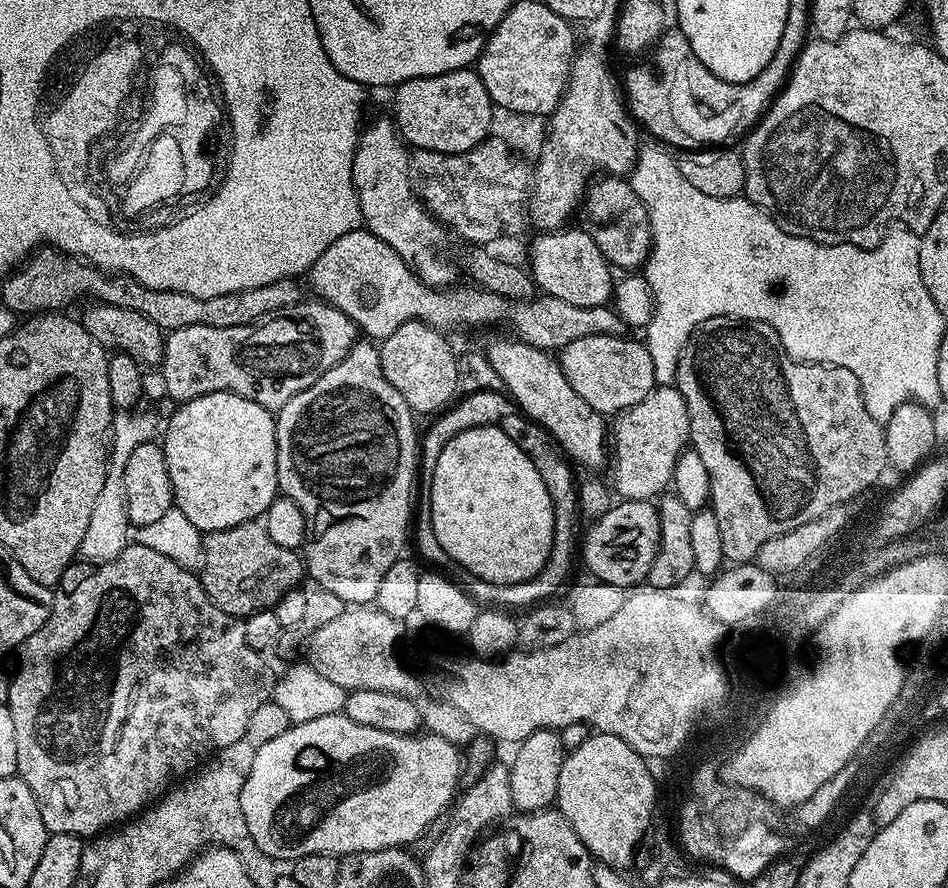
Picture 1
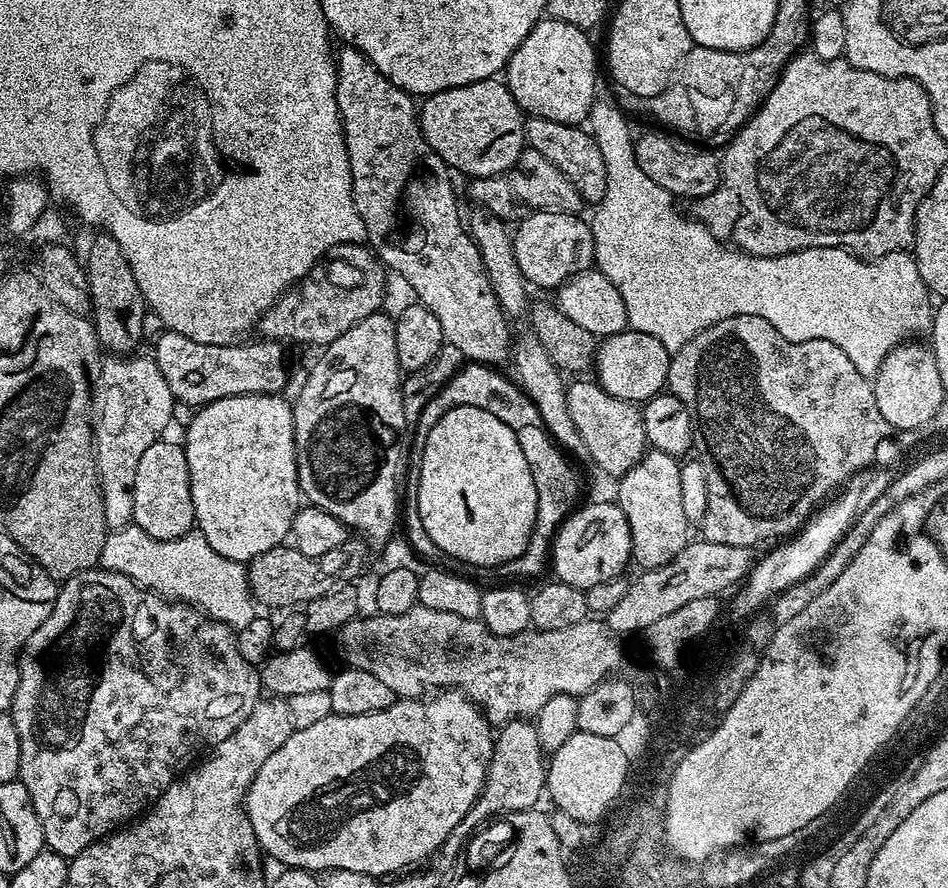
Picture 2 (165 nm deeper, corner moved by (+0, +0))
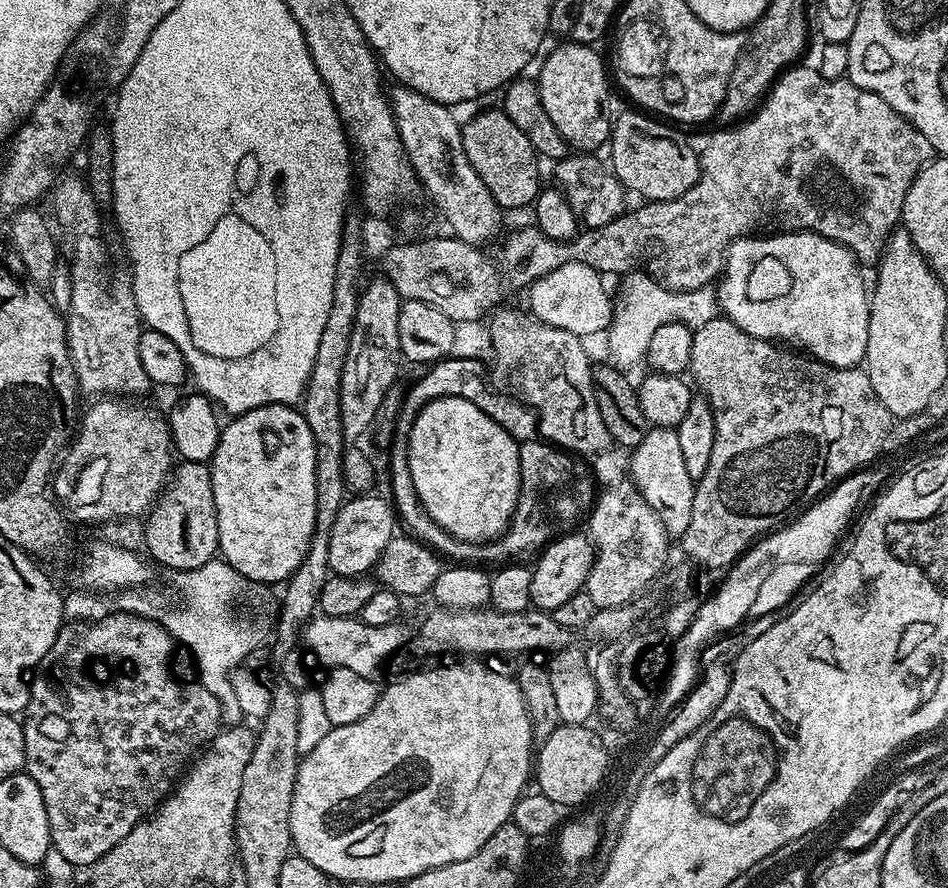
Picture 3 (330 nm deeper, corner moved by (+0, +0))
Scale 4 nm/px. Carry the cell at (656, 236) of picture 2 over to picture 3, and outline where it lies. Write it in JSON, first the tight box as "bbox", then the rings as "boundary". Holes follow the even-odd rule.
{"bbox":[608,271,718,366],"boundary":[[[629,271],[623,277],[624,293],[615,303],[612,322],[608,326],[608,352],[611,363],[616,366],[632,364],[641,359],[650,346],[650,338],[654,338],[654,330],[658,326],[666,326],[670,322],[684,324],[687,328],[698,329],[706,322],[717,319],[718,301],[711,287],[698,288],[689,292],[672,292],[665,288],[659,280],[653,278],[647,271]]]}

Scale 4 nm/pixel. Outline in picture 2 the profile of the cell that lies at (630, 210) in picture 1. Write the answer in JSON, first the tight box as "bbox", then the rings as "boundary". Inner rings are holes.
{"bbox":[524,116,606,206],"boundary":[[[528,116],[524,121],[524,139],[527,147],[538,150],[542,158],[554,162],[570,182],[574,182],[574,190],[584,200],[585,205],[595,206],[606,194],[606,162],[602,162],[602,150],[594,142],[594,138],[583,127],[562,122],[550,122],[550,118]]]}

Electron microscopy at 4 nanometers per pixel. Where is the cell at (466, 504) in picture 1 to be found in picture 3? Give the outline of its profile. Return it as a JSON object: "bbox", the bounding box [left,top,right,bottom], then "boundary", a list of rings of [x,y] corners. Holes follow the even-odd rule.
{"bbox":[408,396,521,542],"boundary":[[[443,396],[424,405],[408,435],[414,490],[433,524],[469,542],[494,540],[516,515],[521,445],[466,398]]]}

